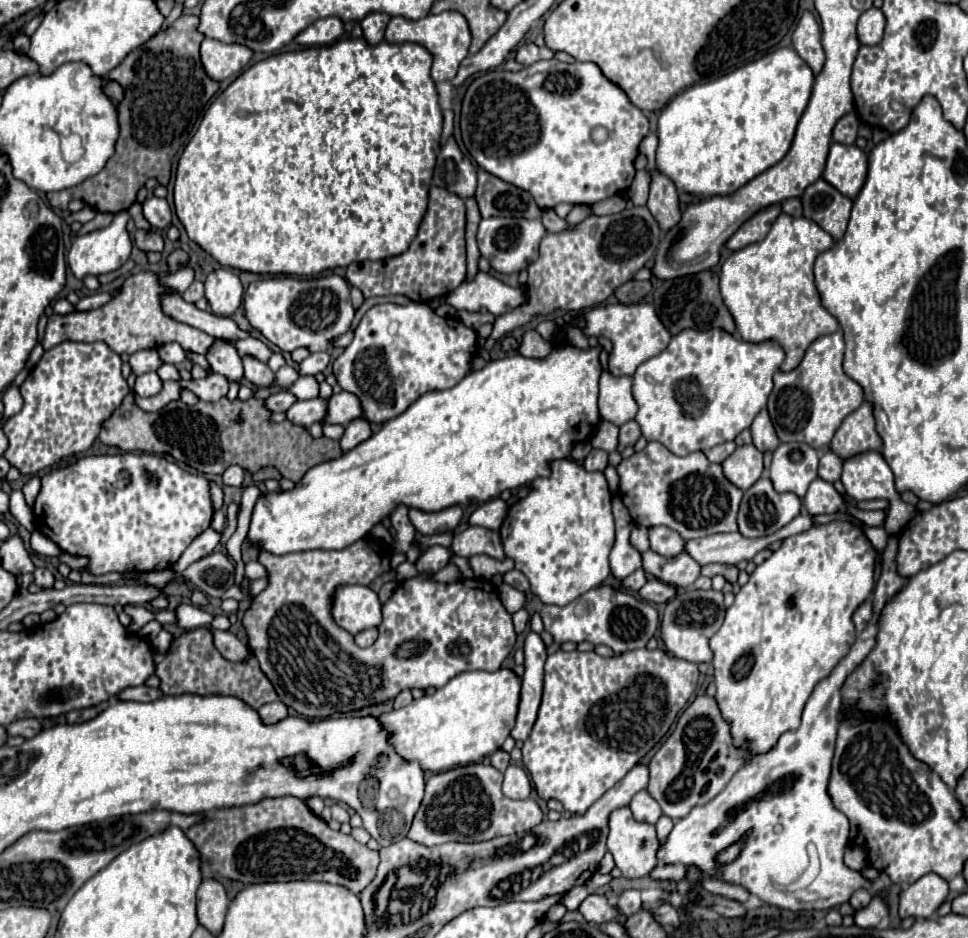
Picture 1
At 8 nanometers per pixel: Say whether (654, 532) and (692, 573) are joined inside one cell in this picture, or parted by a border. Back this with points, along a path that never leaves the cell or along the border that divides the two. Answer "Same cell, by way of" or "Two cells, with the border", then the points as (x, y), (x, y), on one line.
Two cells, with the border (650, 550), (655, 551), (655, 553), (659, 553), (659, 555), (663, 555), (663, 557), (675, 557), (675, 555), (680, 555), (682, 552), (685, 552)

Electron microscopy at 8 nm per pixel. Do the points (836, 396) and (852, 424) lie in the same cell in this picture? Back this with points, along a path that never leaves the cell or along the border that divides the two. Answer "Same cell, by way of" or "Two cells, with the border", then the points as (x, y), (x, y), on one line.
Two cells, with the border (828, 448), (843, 419), (853, 411), (856, 411), (865, 400)

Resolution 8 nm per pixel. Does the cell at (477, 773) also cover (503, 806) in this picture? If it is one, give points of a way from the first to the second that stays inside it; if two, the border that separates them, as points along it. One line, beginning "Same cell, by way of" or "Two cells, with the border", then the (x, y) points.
Same cell, by way of (492, 789)

